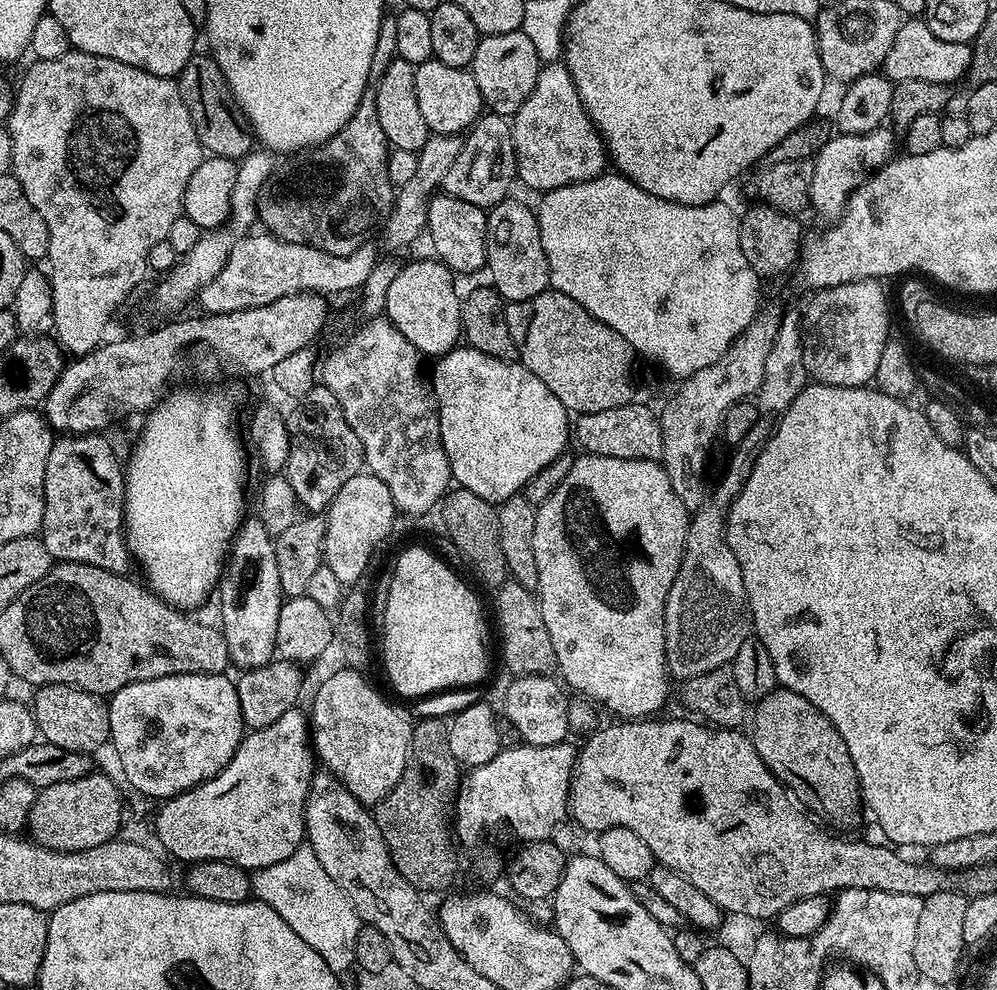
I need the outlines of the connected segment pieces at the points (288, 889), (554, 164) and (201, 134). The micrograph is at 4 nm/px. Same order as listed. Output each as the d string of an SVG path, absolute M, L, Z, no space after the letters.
M307 842L300 844L290 858L284 858L274 866L255 869L251 877L252 896L278 910L282 922L286 922L286 926L290 926L290 930L294 930L314 954L322 954L330 970L344 974L348 967L351 969L355 965L354 946L358 942L362 921L350 898L346 898L338 882L326 874L322 862L318 862L318 854L314 854Z
M561 61L545 63L530 98L512 117L517 179L537 192L577 184L601 175L608 164L607 148L599 129L582 106L568 67Z
M192 55L179 74L182 102L186 102L186 110L190 110L194 130L205 153L239 161L254 148L254 133L239 102L234 98L218 62L212 59L211 55L200 55Z

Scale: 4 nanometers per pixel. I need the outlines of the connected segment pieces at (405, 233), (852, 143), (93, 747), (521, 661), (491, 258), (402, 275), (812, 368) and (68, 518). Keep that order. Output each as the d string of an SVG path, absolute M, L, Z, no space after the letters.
M429 135L426 146L416 153L418 167L414 169L414 174L406 181L406 186L402 186L394 196L392 201L392 213L389 214L382 225L384 232L384 244L389 248L389 253L396 254L399 248L408 248L421 235L425 235L428 227L428 202L437 195L438 189L443 185L446 178L446 170L454 163L454 158L458 158L462 140L459 135L438 136Z
M881 126L860 135L836 134L813 159L809 205L826 222L839 219L852 194L891 159L894 136L887 128Z
M42 684L35 689L30 699L32 717L36 720L39 735L47 743L62 746L66 750L96 754L110 740L110 714L107 703L76 687L75 684Z
M509 578L495 589L496 624L500 627L500 656L506 667L512 671L513 677L518 676L547 676L556 668L554 642L550 642L550 633L546 630L546 622L542 622L542 610L534 595L533 589L525 588L515 578Z
M509 198L487 209L486 215L486 272L492 275L491 287L505 302L534 298L549 291L546 250L542 250L536 212L522 201Z
M439 259L412 260L398 270L398 278L386 293L384 312L388 321L407 338L412 345L428 358L439 358L461 339L460 306L461 297L456 297L456 284L452 269L440 263Z
M852 280L849 284L821 288L802 312L802 335L804 338L804 361L809 377L815 383L830 386L854 386L862 388L871 385L882 358L882 350L890 343L888 336L888 300L884 297L880 280Z
M64 434L53 439L50 458L46 458L46 478L44 479L44 513L40 523L39 535L44 541L46 550L51 554L53 561L65 564L89 564L102 570L110 572L127 573L128 567L133 567L134 557L128 551L128 541L124 534L124 473L125 469L116 461L116 456L112 453L112 444L108 440L103 440L100 434Z

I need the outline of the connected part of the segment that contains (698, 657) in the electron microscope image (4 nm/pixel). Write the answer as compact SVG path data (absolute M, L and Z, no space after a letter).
M760 420L740 440L736 453L728 460L728 469L716 488L716 493L705 499L701 508L691 513L688 522L688 537L684 547L682 566L674 578L674 586L670 586L670 594L666 598L666 610L664 611L664 629L666 630L666 662L669 673L683 682L694 678L698 674L706 674L715 668L723 668L731 665L738 654L738 646L750 638L750 613L748 611L748 595L742 582L742 566L738 566L738 558L734 558L734 550L730 550L728 540L724 536L724 521L728 511L728 505L746 484L746 478L750 476L750 470L754 468L756 455L762 449L772 434L773 421Z

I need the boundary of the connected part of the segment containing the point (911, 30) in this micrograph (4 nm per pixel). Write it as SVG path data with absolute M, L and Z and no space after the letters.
M908 18L903 21L894 34L894 46L890 46L890 54L886 54L882 65L883 75L895 82L906 78L922 78L925 82L955 85L955 80L963 81L968 74L972 61L972 44L962 42L942 42L930 30L930 26L920 18Z

